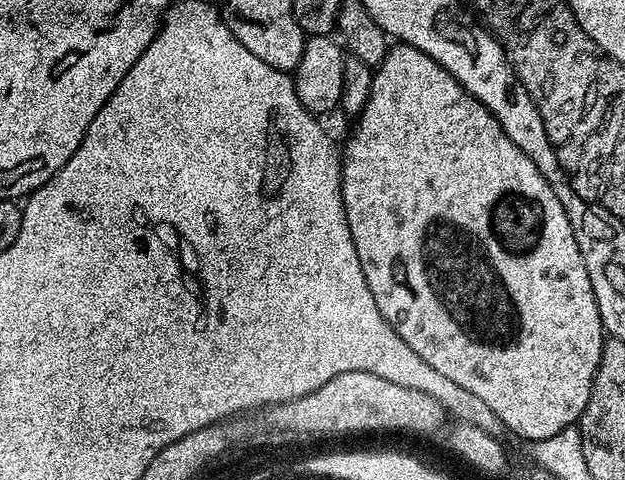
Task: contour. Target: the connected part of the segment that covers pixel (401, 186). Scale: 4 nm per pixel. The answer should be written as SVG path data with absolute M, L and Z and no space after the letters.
M393 44L375 66L370 97L355 121L356 126L348 142L342 145L342 199L346 223L350 223L350 235L354 239L354 251L358 251L370 295L374 295L374 303L378 303L382 319L390 323L406 347L411 347L422 358L422 363L430 363L434 371L446 375L446 379L458 383L458 387L470 391L470 395L483 399L486 407L502 419L509 434L517 433L525 437L525 442L531 443L550 439L550 435L558 435L558 431L567 425L576 425L590 399L590 387L602 359L606 334L572 224L550 183L538 171L536 164L513 143L510 135L502 131L496 116L482 102L474 99L474 95L466 93L440 64L430 59L430 55L418 51L413 45Z

